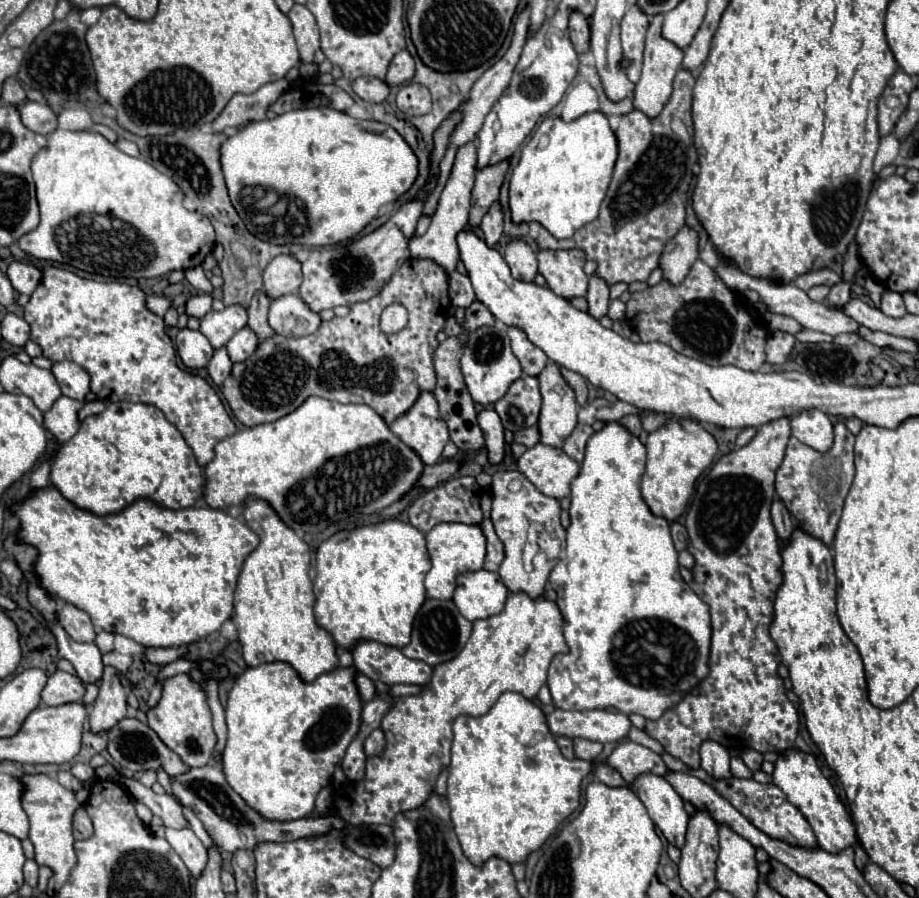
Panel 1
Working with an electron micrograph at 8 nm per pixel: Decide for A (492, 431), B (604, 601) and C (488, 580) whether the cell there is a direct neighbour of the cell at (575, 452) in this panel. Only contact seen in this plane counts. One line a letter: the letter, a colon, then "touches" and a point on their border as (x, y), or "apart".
A: apart
B: touches (585, 446)
C: apart

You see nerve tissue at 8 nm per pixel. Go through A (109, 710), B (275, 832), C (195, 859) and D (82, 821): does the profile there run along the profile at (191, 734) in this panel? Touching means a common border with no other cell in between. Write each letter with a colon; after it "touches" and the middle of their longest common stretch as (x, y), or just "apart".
A: apart
B: touches (202, 765)
C: apart
D: apart

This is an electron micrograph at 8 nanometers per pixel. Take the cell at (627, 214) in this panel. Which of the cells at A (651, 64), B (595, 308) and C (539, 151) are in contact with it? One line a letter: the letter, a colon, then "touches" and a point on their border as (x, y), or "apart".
A: touches (664, 105)
B: touches (603, 279)
C: touches (586, 223)

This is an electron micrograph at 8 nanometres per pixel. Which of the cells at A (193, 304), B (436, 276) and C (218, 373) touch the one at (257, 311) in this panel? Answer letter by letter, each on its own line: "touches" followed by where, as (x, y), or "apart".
A: apart
B: touches (267, 338)
C: apart

